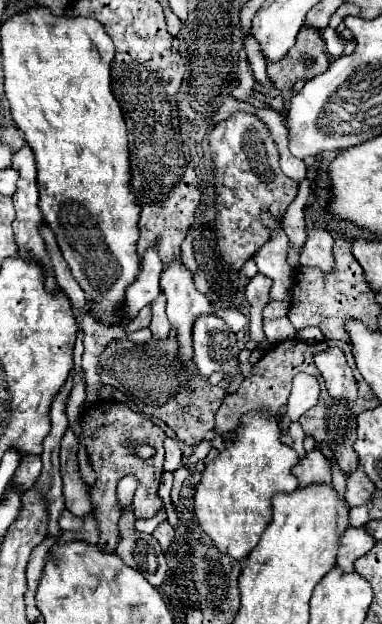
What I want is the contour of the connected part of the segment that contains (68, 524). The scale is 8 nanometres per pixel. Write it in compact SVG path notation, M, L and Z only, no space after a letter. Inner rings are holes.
M63 510L63 512L59 514L59 526L61 526L63 530L77 530L77 528L81 528L81 524L83 524L83 520L71 518L71 516L67 514L67 510Z

